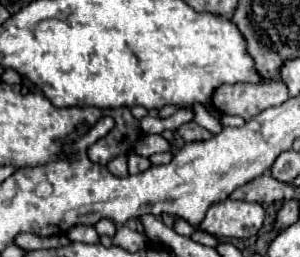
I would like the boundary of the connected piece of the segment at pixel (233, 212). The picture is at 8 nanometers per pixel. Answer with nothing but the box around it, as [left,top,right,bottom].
[200,199,264,239]

